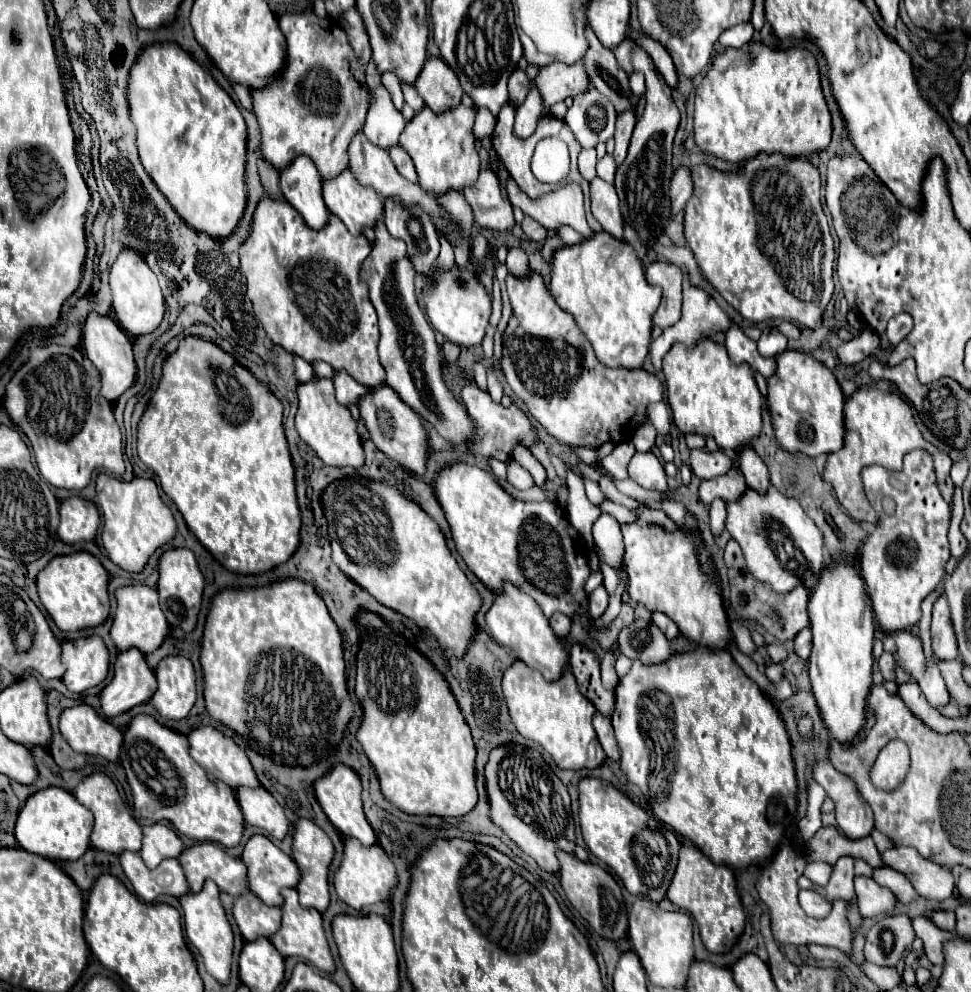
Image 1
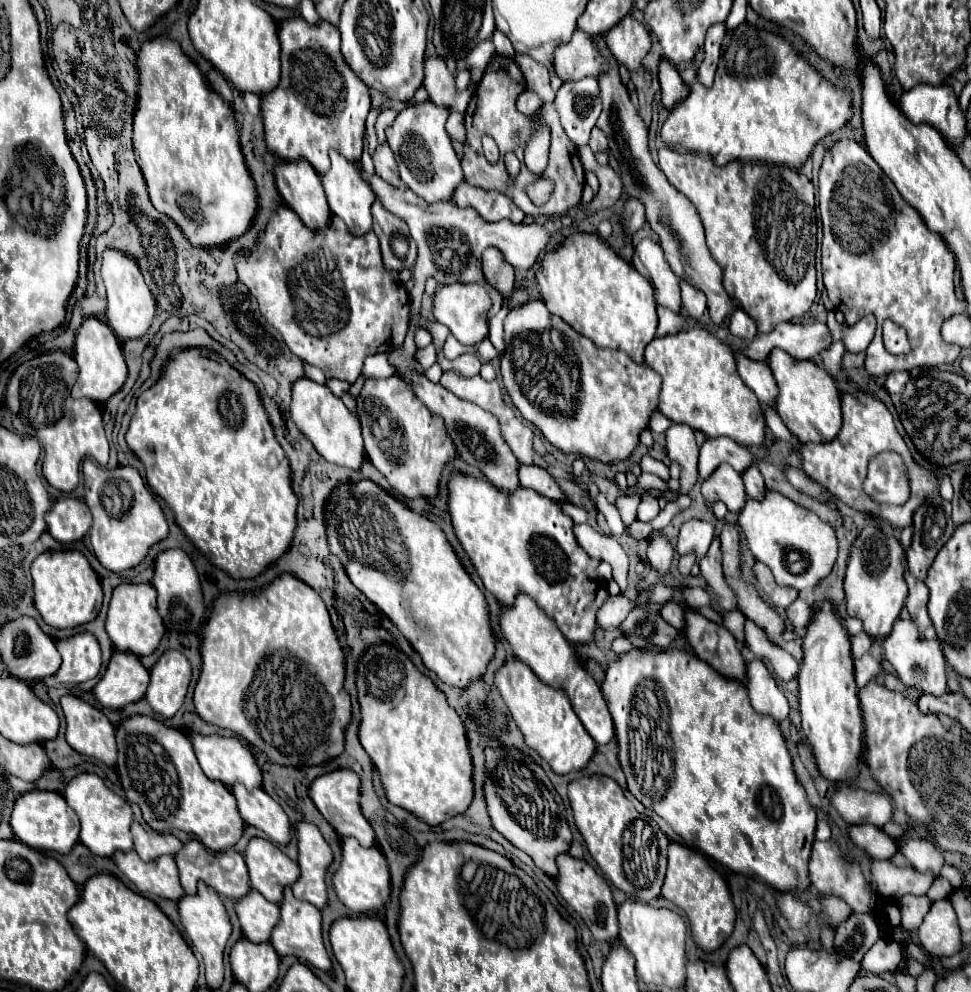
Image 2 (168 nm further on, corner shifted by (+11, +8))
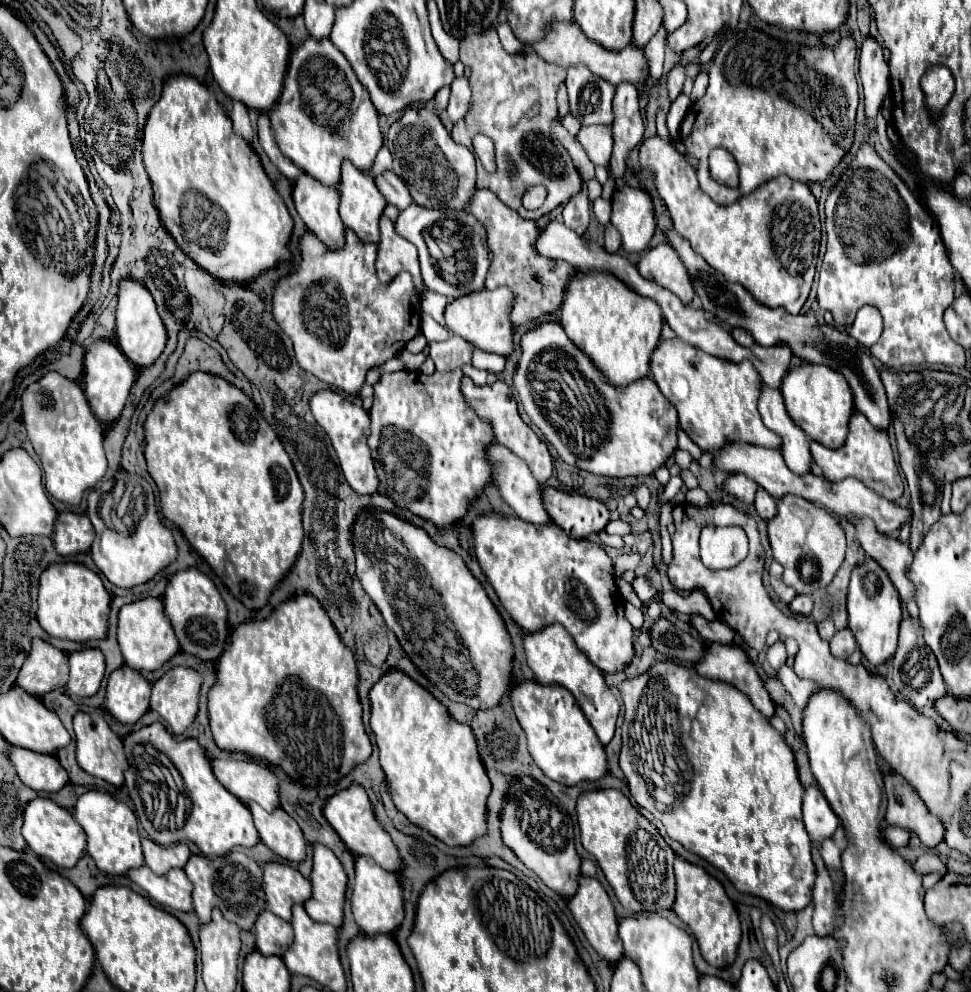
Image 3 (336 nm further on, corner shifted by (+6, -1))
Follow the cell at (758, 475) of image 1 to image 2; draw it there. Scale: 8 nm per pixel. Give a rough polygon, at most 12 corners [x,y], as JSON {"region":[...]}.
{"region":[[756,465],[742,473],[748,497],[764,495],[764,479]]}

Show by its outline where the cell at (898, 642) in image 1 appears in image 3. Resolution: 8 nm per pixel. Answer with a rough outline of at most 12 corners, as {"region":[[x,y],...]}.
{"region":[[917,618],[901,620],[893,682],[917,708],[945,696]]}

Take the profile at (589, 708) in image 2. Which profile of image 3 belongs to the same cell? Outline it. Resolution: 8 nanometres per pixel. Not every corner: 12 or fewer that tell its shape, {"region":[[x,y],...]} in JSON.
{"region":[[561,624],[525,634],[541,684],[575,696],[601,744],[619,702]]}

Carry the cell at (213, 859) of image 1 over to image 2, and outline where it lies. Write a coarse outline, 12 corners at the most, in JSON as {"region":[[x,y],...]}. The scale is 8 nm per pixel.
{"region":[[190,839],[176,855],[188,895],[204,881],[228,899],[250,891],[244,857]]}

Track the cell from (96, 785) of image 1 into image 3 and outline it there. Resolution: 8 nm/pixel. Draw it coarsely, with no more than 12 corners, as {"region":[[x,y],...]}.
{"region":[[91,790],[73,816],[87,854],[113,876],[143,864],[139,822],[125,802]]}

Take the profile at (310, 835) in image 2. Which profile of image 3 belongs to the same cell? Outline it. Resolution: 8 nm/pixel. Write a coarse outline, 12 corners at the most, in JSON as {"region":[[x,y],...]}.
{"region":[[323,844],[313,846],[309,918],[343,924],[347,874]]}

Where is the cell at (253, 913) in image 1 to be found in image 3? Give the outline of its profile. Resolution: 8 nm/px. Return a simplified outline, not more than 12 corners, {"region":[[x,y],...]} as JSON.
{"region":[[269,910],[255,922],[257,950],[283,956],[291,924]]}

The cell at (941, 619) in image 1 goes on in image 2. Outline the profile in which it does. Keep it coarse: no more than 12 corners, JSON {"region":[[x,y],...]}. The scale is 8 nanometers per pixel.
{"region":[[904,575],[908,583],[906,609],[924,635],[934,627],[926,609],[930,591],[922,581]]}

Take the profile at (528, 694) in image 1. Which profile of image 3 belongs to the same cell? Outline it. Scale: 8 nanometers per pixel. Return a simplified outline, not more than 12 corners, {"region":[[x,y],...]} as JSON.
{"region":[[519,682],[511,702],[547,778],[607,774],[607,754],[563,686]]}

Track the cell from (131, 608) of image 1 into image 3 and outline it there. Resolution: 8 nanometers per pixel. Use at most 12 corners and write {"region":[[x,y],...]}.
{"region":[[163,600],[119,612],[125,664],[159,670],[181,648]]}

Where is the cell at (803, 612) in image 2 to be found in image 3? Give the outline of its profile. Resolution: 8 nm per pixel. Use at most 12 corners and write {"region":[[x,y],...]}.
{"region":[[797,594],[791,600],[795,614],[811,614],[813,598]]}

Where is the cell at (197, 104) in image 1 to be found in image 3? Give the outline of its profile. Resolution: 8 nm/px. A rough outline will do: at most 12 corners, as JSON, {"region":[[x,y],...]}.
{"region":[[195,78],[165,80],[143,164],[165,230],[223,284],[293,218]]}

